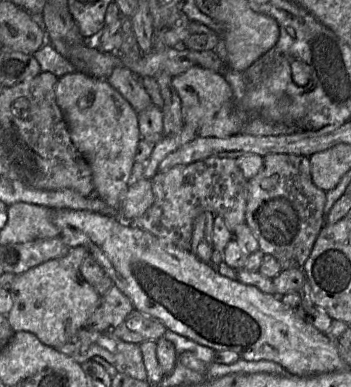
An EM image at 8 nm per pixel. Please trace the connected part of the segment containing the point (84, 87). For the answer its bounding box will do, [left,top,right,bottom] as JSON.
[55,72,141,210]

